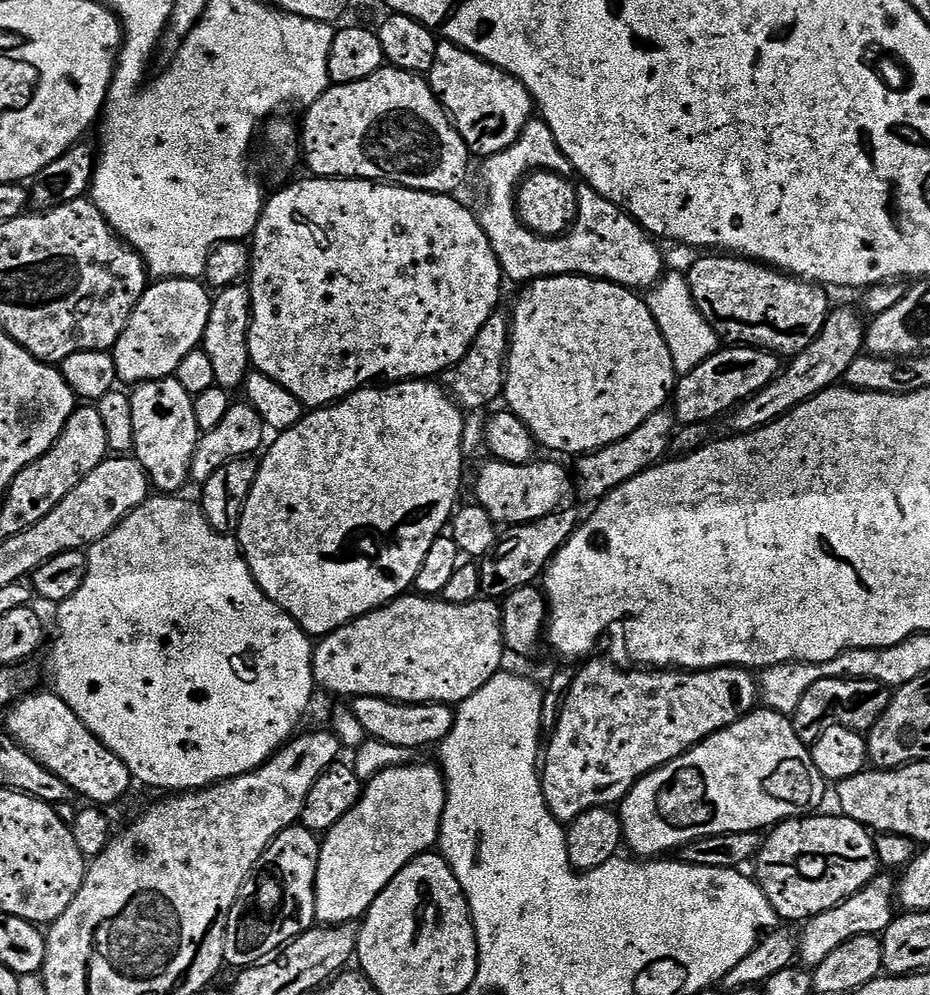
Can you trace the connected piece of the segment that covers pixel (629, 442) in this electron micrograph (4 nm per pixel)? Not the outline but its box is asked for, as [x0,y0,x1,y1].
[574,410,678,502]

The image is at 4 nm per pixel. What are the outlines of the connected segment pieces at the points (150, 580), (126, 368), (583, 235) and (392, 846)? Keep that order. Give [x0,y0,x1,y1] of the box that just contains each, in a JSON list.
[[52,494,317,790],[112,280,213,386],[478,118,666,290],[316,763,448,925]]

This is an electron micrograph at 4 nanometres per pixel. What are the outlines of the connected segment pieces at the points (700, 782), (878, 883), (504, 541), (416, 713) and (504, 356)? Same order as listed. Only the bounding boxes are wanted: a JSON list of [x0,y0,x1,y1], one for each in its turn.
[[618,706,826,858],[798,874,894,970],[479,507,582,598],[350,696,456,750],[443,310,510,409]]

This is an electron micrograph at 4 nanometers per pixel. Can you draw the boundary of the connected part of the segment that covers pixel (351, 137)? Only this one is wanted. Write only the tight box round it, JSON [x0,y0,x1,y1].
[302,66,470,194]

